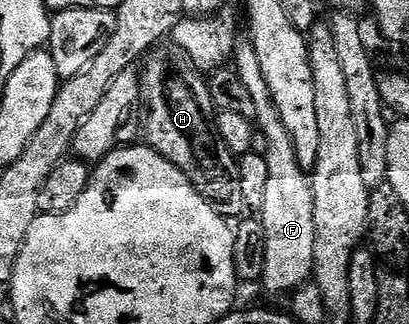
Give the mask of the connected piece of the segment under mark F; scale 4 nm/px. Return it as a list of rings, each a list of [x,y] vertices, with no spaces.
[[[245,38],[233,50],[232,67],[243,81],[243,87],[251,94],[255,102],[255,128],[265,139],[263,155],[267,162],[267,187],[259,209],[259,219],[265,231],[265,261],[260,283],[265,284],[269,292],[291,294],[303,284],[310,283],[315,258],[315,202],[311,176],[306,169],[299,166],[295,158],[295,146],[275,102],[271,90],[267,90],[267,78],[259,67],[259,54],[255,54],[252,39]]]

